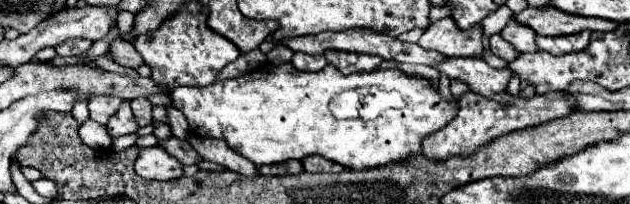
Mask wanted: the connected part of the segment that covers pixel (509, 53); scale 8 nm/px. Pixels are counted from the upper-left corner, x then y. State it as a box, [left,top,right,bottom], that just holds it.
[490,34,520,64]

